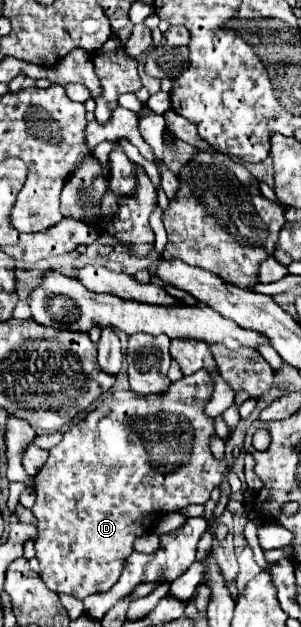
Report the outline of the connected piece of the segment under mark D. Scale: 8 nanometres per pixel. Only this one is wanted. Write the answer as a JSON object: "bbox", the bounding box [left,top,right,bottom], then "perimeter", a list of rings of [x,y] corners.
{"bbox":[33,371,229,599],"perimeter":[[[197,371],[189,377],[183,377],[183,381],[171,383],[169,391],[165,391],[161,395],[139,395],[135,391],[115,391],[101,405],[91,409],[91,413],[81,423],[73,425],[71,429],[67,429],[63,433],[61,443],[49,451],[49,459],[45,461],[45,465],[35,475],[37,501],[33,505],[33,515],[37,517],[37,527],[39,527],[39,539],[35,541],[35,551],[37,551],[37,559],[41,563],[41,579],[45,581],[45,585],[51,591],[55,591],[59,595],[67,593],[67,595],[73,595],[77,599],[85,599],[87,595],[109,591],[117,583],[117,579],[121,577],[125,559],[133,551],[133,541],[139,535],[143,535],[145,531],[149,531],[153,521],[159,515],[165,515],[169,511],[177,511],[177,509],[187,507],[191,503],[203,505],[209,501],[213,487],[217,487],[221,483],[221,479],[225,477],[225,471],[229,469],[227,457],[223,461],[217,461],[209,449],[209,439],[211,439],[211,433],[215,431],[215,423],[213,423],[213,419],[209,419],[203,413],[203,407],[211,399],[211,393],[213,393],[213,385],[211,385],[211,375],[207,371]]]}

